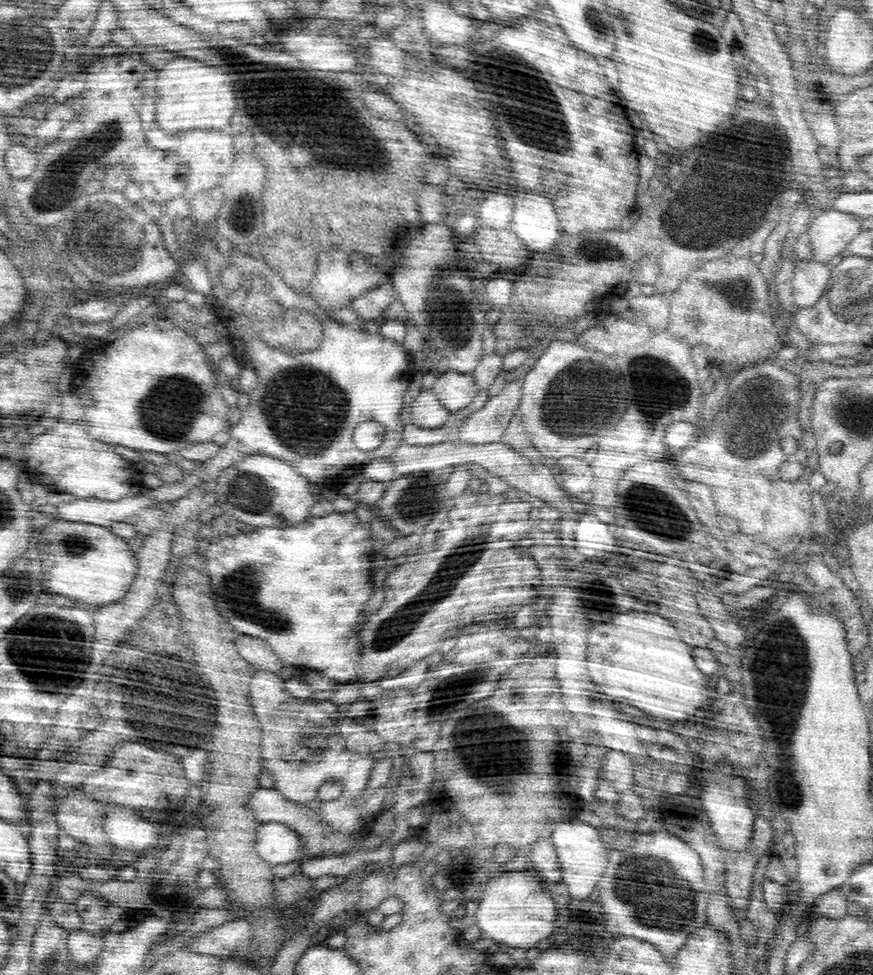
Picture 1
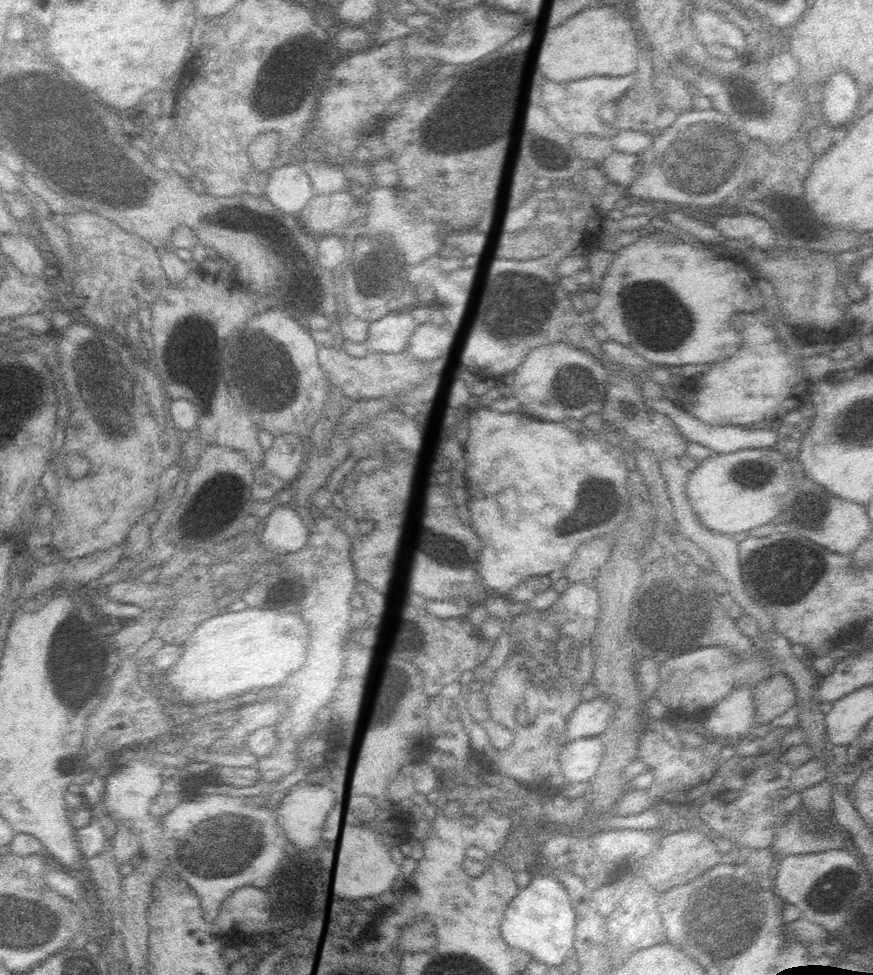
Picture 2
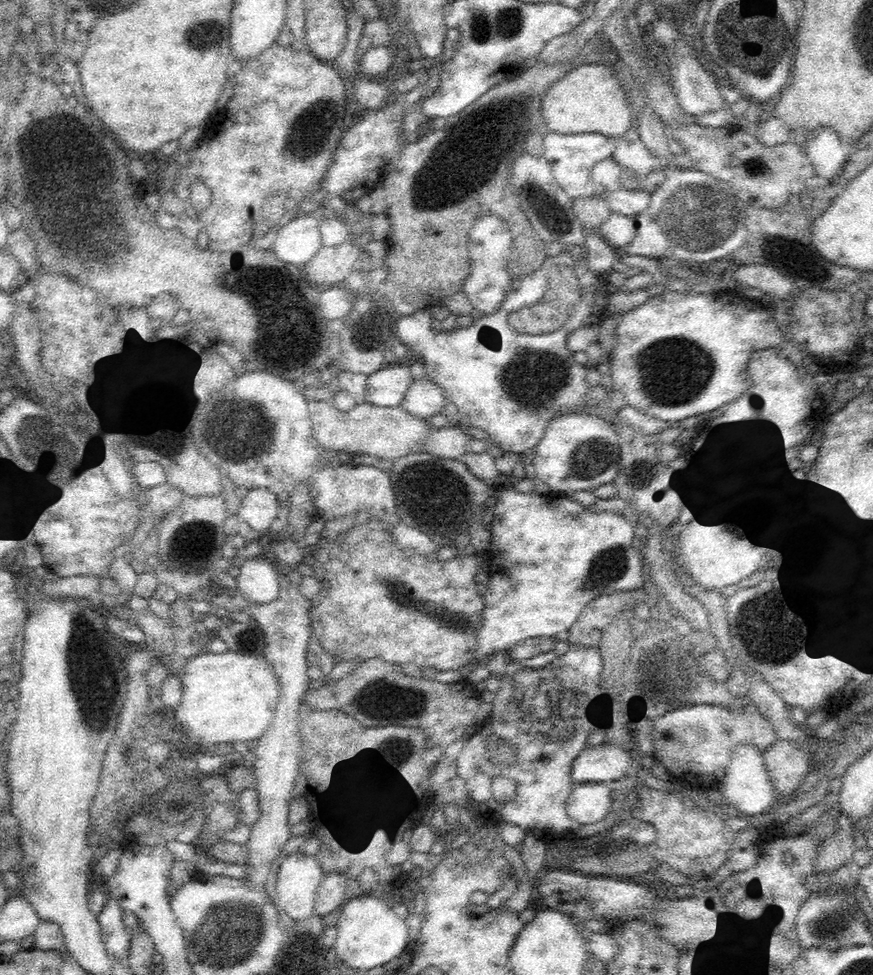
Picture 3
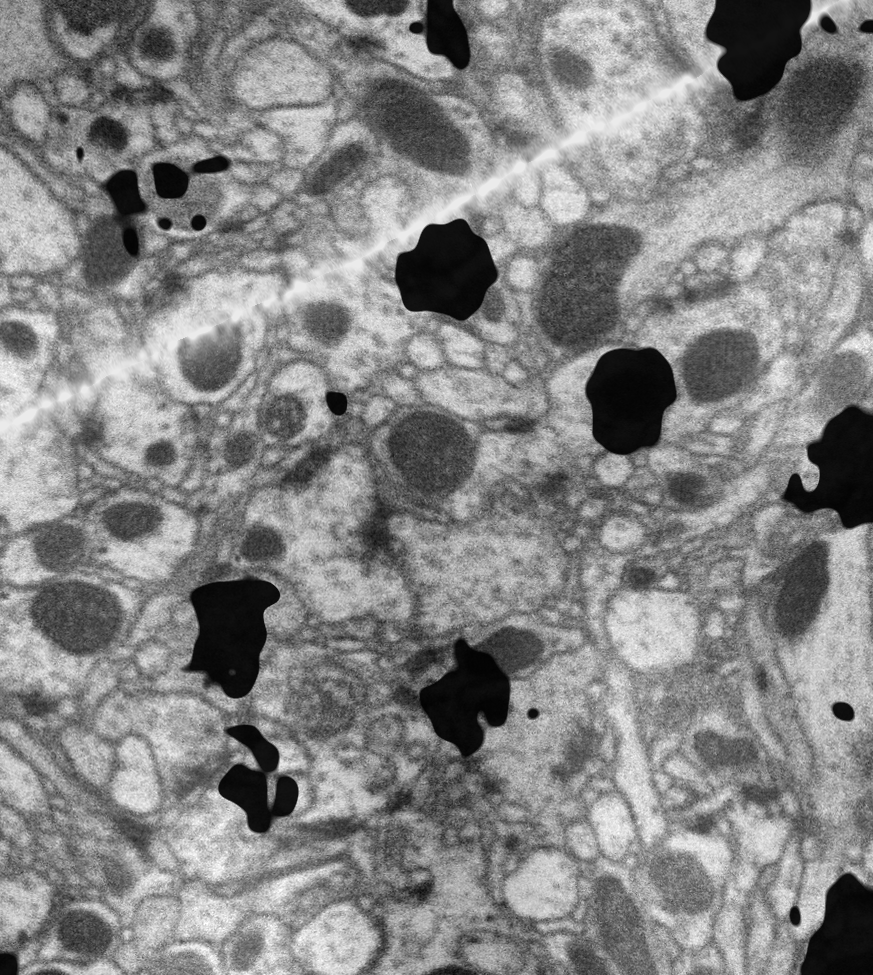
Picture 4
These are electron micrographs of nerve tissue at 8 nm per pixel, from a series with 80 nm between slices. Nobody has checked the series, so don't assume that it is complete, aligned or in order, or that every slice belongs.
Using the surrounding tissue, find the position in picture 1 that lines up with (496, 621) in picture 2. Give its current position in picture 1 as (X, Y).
(356, 700)

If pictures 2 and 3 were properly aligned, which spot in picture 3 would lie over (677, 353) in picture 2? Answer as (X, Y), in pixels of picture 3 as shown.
(694, 404)

